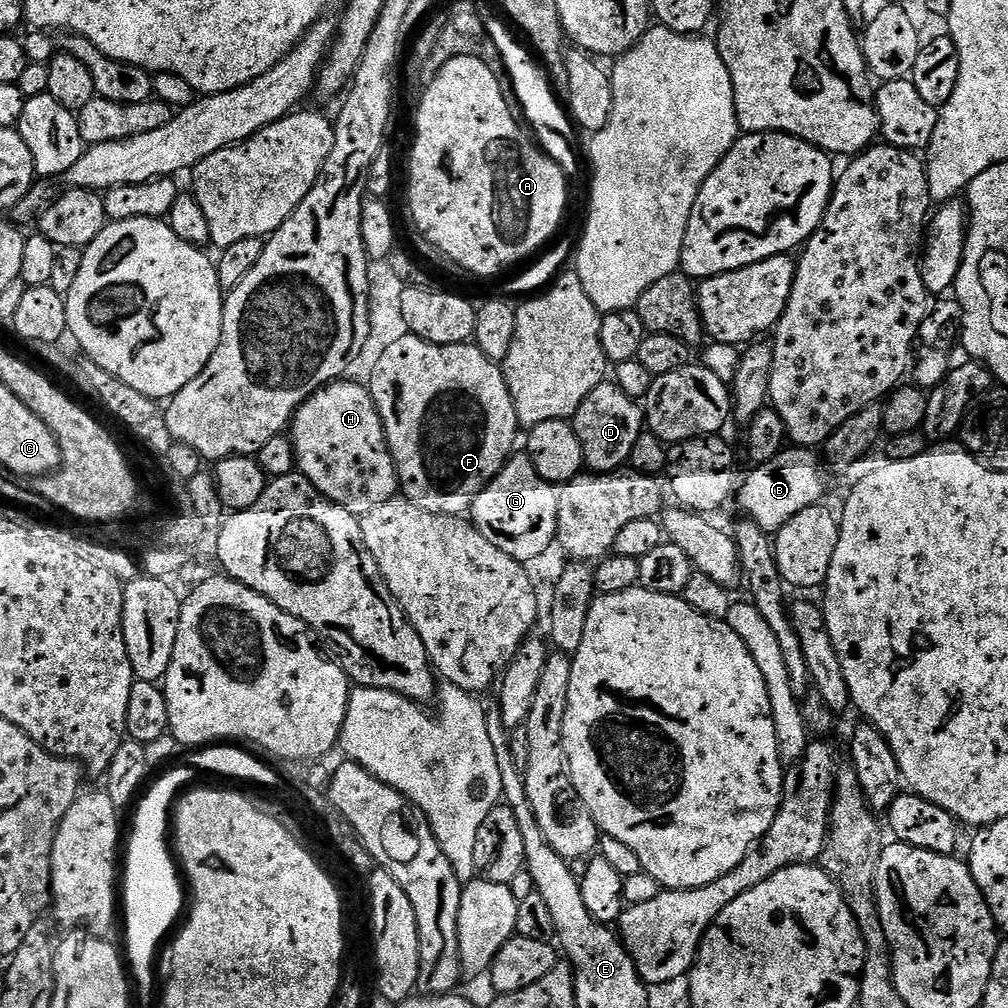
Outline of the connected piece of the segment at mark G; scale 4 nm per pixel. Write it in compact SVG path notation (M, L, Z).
M513 454L502 470L474 498L470 509L471 523L476 525L486 542L494 542L502 554L521 562L536 560L556 544L559 491L543 480L526 454Z

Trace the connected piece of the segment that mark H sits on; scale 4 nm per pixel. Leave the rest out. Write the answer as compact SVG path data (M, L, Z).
M341 378L315 392L306 403L300 405L292 417L290 439L296 452L296 468L318 491L338 506L350 510L357 518L370 514L374 506L397 499L398 481L394 458L388 449L388 439L382 426L382 418L376 409L371 391L349 378Z

